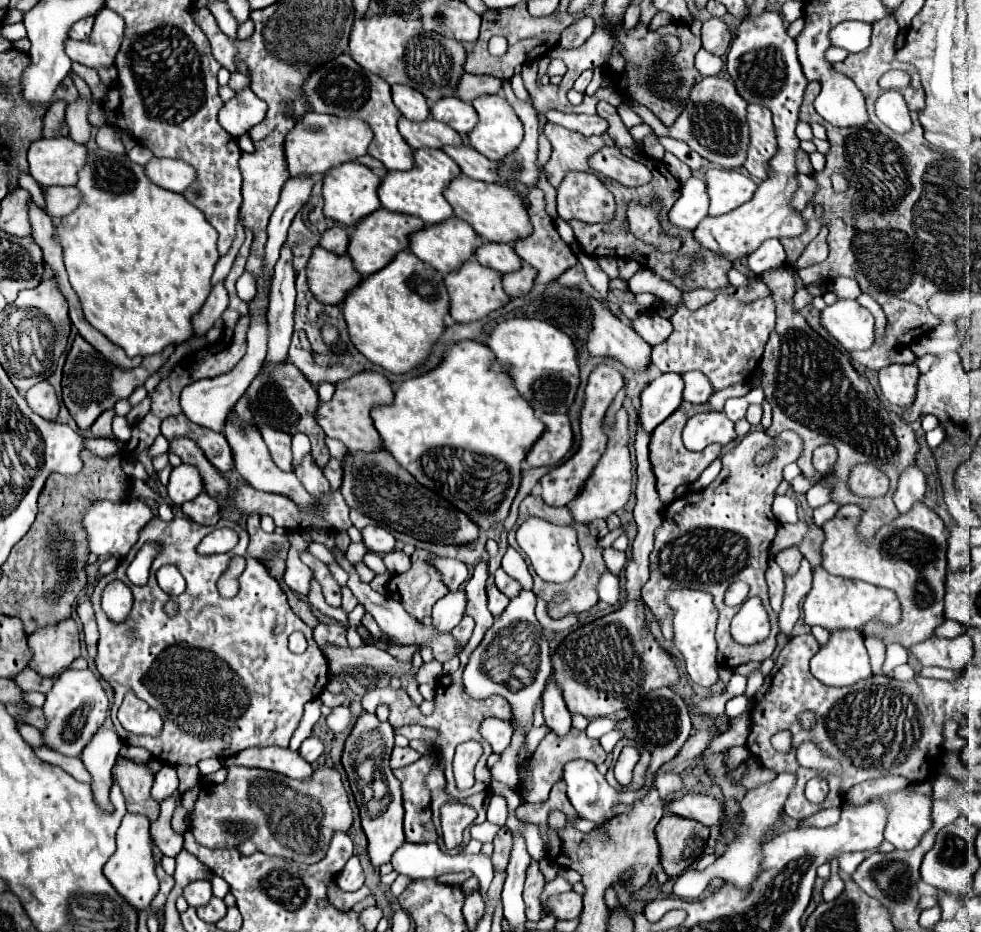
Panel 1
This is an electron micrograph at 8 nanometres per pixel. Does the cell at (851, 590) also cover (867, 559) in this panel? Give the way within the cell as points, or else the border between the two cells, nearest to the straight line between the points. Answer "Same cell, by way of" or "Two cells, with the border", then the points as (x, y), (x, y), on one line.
Two cells, with the border (821, 566), (831, 575), (855, 581), (867, 581), (872, 583), (872, 585), (894, 591), (901, 607), (901, 619), (897, 625), (884, 624)

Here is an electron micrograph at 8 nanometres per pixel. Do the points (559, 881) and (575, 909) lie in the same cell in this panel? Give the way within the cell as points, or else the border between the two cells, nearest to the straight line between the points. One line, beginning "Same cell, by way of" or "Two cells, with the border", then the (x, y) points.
Two cells, with the border (549, 914), (551, 898), (555, 897), (556, 895), (561, 895), (562, 893), (567, 893), (568, 891), (572, 890)

